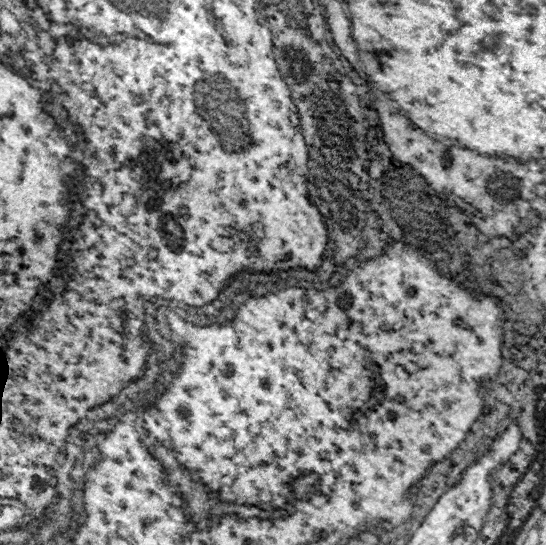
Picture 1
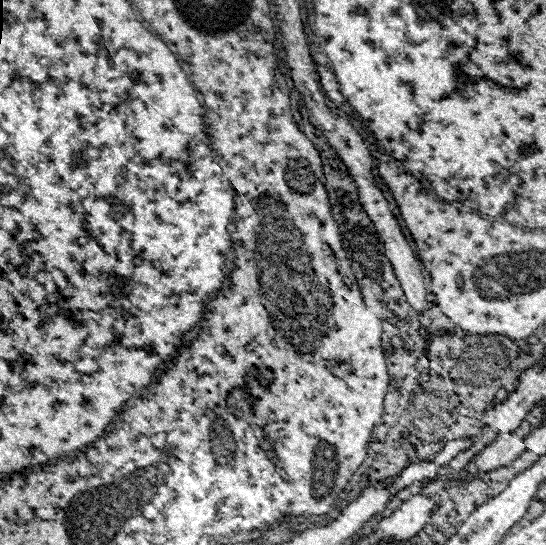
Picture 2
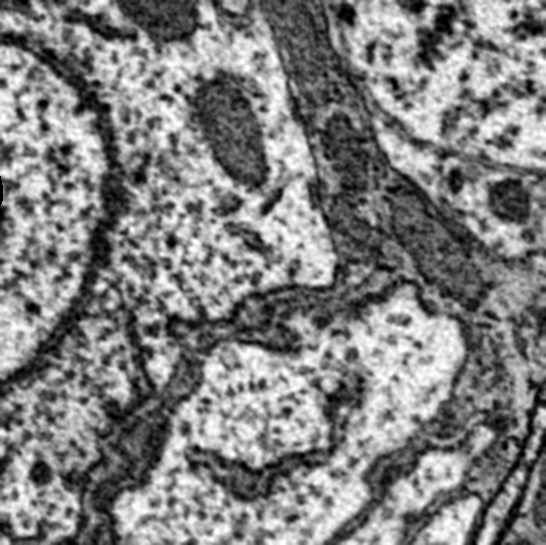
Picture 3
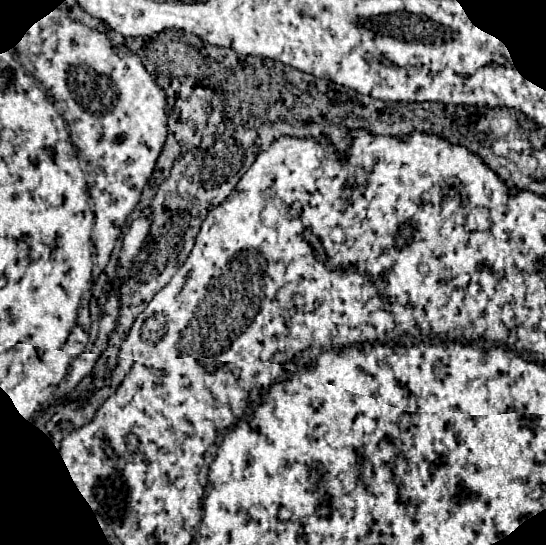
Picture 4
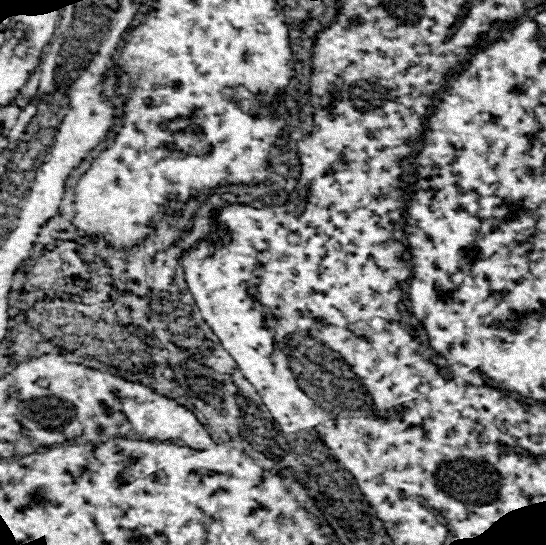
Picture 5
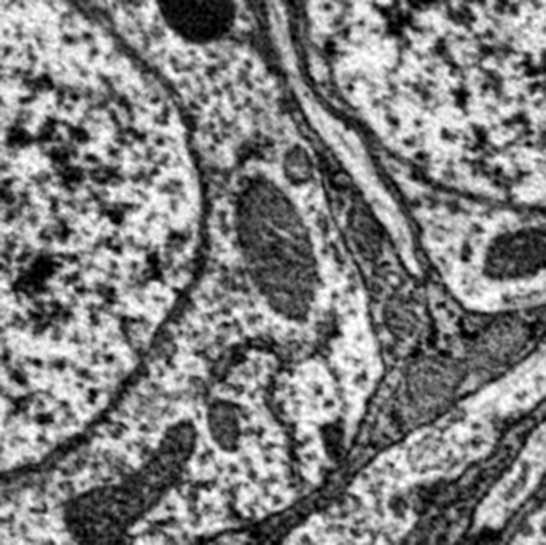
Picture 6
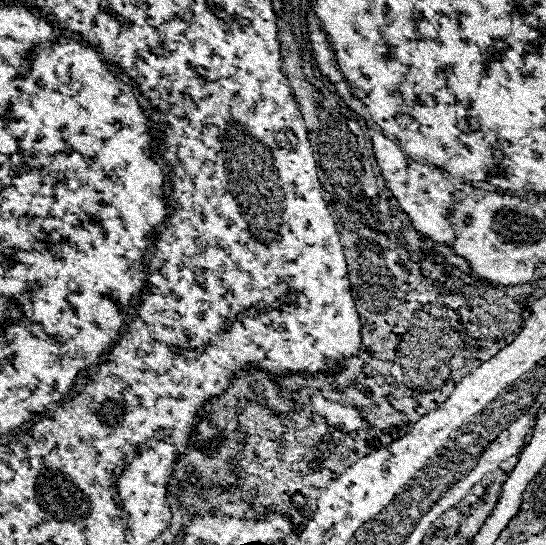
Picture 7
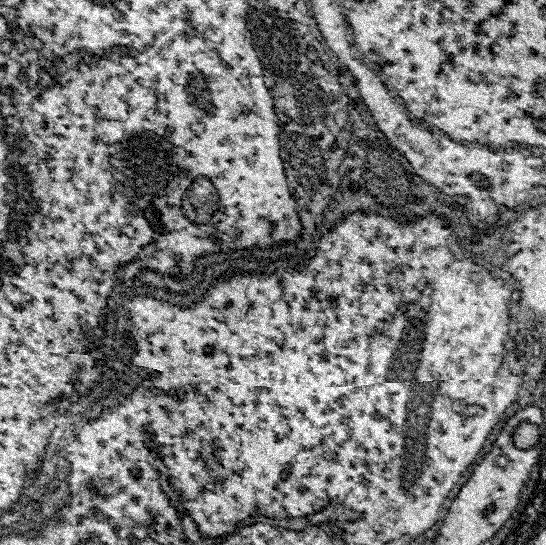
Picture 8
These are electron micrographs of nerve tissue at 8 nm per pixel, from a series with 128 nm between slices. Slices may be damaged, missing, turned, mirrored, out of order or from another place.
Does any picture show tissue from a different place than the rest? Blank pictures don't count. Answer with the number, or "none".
none

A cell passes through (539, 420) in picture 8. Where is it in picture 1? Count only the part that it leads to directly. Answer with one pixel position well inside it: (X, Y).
(451, 530)

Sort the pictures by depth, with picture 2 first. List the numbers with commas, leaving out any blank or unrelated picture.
2, 6, 4, 7, 5, 3, 1, 8

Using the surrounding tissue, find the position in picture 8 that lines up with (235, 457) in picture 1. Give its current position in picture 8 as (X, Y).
(249, 457)

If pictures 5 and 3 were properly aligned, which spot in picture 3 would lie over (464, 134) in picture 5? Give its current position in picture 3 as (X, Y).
(34, 342)

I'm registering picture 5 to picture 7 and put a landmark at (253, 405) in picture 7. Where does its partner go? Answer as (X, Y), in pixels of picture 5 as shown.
(236, 147)

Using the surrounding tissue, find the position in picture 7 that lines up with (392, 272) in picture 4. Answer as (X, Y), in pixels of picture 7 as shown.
(197, 375)

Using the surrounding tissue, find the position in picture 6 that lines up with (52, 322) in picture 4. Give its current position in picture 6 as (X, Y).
(358, 72)

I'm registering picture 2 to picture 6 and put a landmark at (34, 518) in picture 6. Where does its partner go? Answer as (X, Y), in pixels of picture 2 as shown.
(22, 506)

